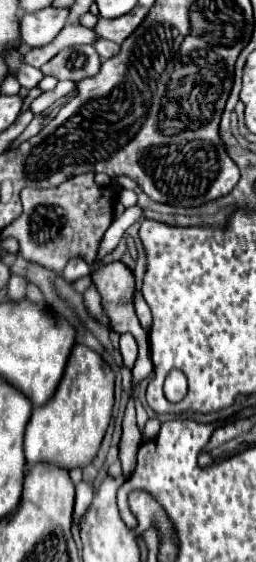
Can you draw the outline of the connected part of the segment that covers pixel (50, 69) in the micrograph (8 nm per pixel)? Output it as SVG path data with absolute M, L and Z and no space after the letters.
M75 45L61 49L51 61L47 61L41 71L45 75L53 75L59 81L61 79L71 79L71 81L81 81L85 77L97 75L101 67L101 59L95 53L93 45Z

